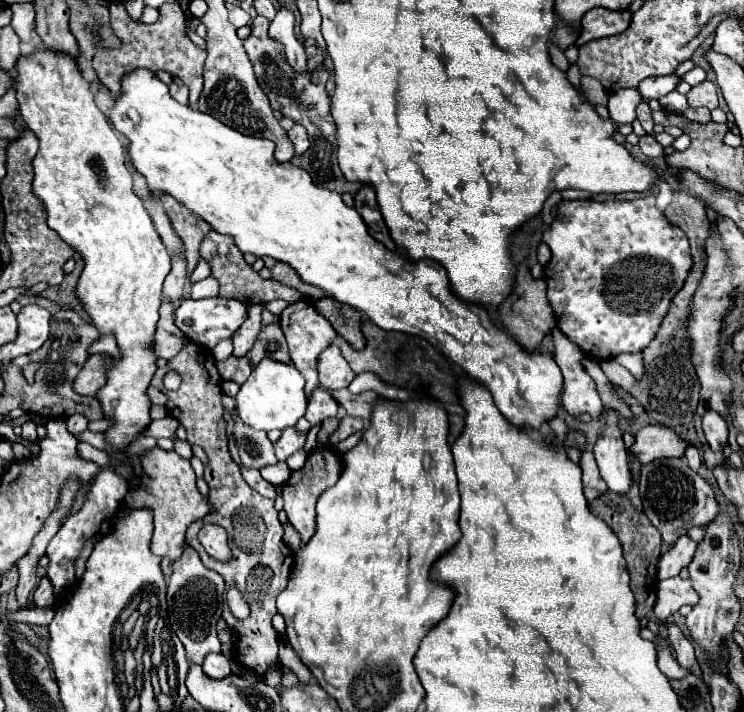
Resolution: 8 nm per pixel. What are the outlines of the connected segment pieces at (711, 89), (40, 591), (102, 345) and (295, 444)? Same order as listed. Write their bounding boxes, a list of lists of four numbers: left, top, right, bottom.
[[686,80,718,110],[34,576,54,606],[88,334,118,354],[274,428,306,460]]

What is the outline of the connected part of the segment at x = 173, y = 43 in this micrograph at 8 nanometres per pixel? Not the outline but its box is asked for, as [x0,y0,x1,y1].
[92,2,206,106]

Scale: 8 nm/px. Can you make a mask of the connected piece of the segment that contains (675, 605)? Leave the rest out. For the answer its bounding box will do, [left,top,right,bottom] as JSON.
[654,578,696,620]

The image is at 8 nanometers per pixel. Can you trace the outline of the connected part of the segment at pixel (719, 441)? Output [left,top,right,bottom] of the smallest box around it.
[702,410,728,452]

